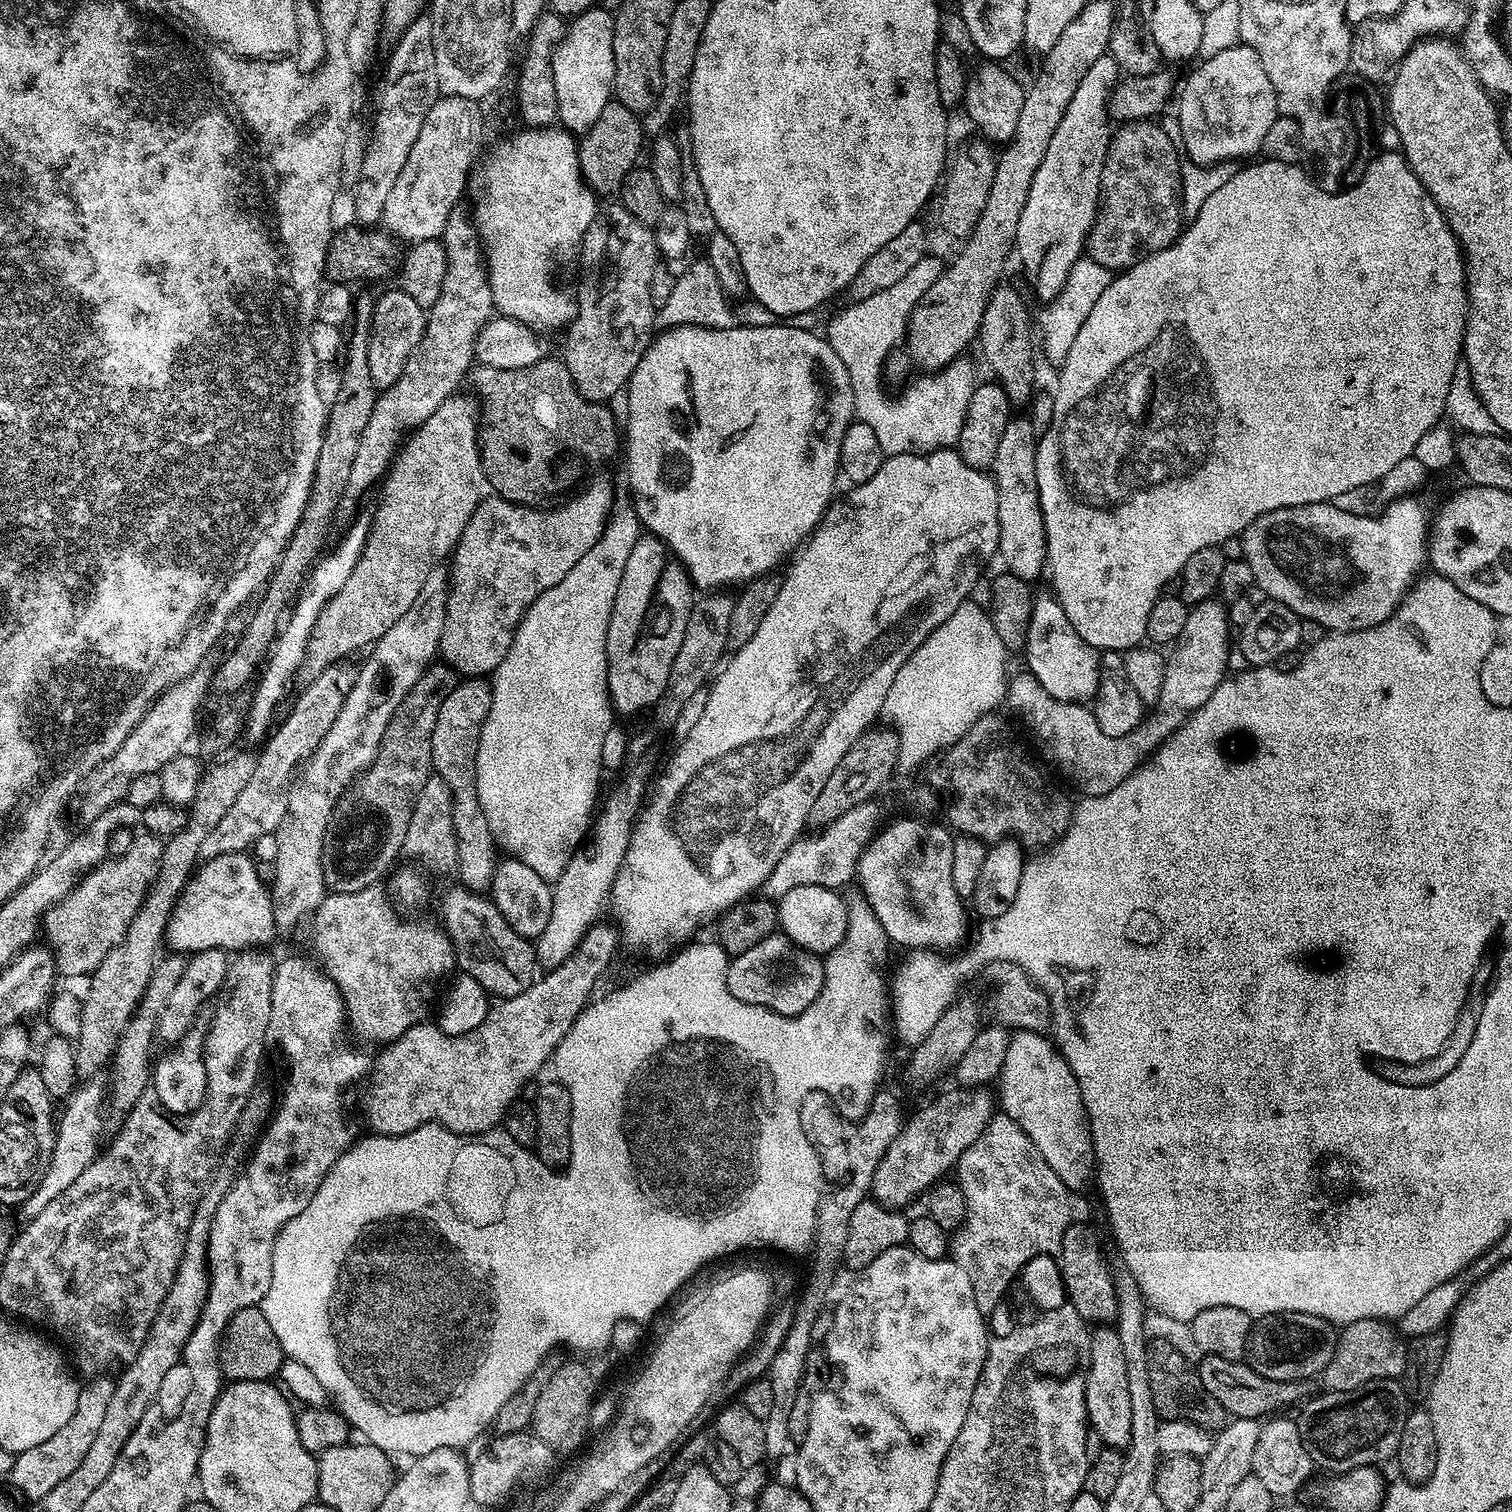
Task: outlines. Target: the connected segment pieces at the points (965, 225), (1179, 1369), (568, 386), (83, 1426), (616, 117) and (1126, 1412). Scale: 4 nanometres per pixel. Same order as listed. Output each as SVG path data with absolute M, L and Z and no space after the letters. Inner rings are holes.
M977 141L953 151L947 161L940 190L942 198L938 206L938 222L948 235L958 240L967 239L977 224L996 173L997 159L993 147L985 141Z
M1156 1340L1147 1345L1146 1370L1150 1380L1150 1398L1154 1402L1154 1410L1161 1420L1181 1420L1190 1422L1199 1428L1201 1432L1217 1433L1225 1424L1229 1423L1230 1417L1226 1409L1219 1404L1209 1392L1205 1390L1200 1381L1199 1371L1188 1365L1188 1360L1168 1340Z
M545 358L534 362L525 368L515 368L514 370L498 370L491 368L485 364L473 367L470 372L470 384L472 380L472 388L476 391L476 396L480 399L480 424L478 420L478 439L480 442L480 469L484 472L484 478L487 487L491 489L495 495L499 496L501 500L509 500L512 504L521 506L544 506L552 500L555 496L563 497L565 494L571 493L577 487L576 483L580 479L583 481L591 468L599 466L603 460L608 460L616 452L616 447L621 447L622 434L616 430L618 423L612 416L609 405L604 402L597 402L595 400L587 400L574 386L574 382L570 378L570 370L565 366L563 359Z
M105 1374L89 1379L81 1387L80 1397L77 1400L77 1409L70 1420L52 1438L46 1439L38 1446L33 1446L25 1452L15 1453L12 1461L10 1481L24 1496L29 1496L29 1501L35 1502L42 1499L62 1478L74 1474L78 1470L78 1462L86 1458L86 1450L94 1443L94 1434L98 1434L98 1425L106 1415L106 1405L110 1402L110 1394L114 1394L116 1380L111 1375ZM88 1384L88 1385L87 1385Z
M609 102L598 115L597 121L579 137L580 173L584 176L585 184L597 197L603 198L611 192L616 194L621 191L621 184L628 173L637 167L640 136L642 137L641 117L621 104Z
M1115 1327L1091 1329L1084 1370L1084 1405L1091 1431L1098 1434L1101 1445L1127 1449L1130 1440L1130 1386L1126 1378L1126 1358Z

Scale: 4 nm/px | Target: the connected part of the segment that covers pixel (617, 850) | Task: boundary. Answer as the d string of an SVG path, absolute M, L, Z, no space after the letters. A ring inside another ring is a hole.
M636 768L630 771L611 790L600 812L597 811L585 837L584 849L580 853L577 851L565 863L563 874L554 881L550 918L534 944L541 969L549 970L558 967L578 946L584 932L597 923L601 917L600 911L603 908L605 911L612 895L614 878L622 866L622 858L629 846L632 825L645 801L647 788L643 770Z

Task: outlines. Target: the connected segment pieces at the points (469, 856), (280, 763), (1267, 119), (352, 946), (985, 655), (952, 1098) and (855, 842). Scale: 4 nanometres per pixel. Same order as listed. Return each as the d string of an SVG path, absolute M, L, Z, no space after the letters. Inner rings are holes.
M465 677L450 691L438 710L434 728L431 731L431 771L446 782L451 794L451 812L455 838L457 840L455 875L460 876L459 883L472 892L487 893L491 887L492 869L496 865L492 858L492 839L488 819L480 808L480 802L475 790L475 758L476 748L480 741L480 726L484 724L485 716L492 701L491 683L483 677Z
M332 670L323 672L318 674L310 683L303 685L299 689L301 691L300 697L293 702L292 709L284 716L284 721L280 725L277 723L271 729L270 735L263 741L264 749L255 753L256 765L250 774L250 778L246 778L246 786L242 786L242 790L234 798L234 804L222 814L222 820L203 839L200 846L200 856L204 860L214 858L218 854L245 851L249 847L247 844L254 843L259 836L266 835L267 837L274 832L282 819L282 814L286 811L287 792L282 792L282 788L287 788L286 778L293 778L290 774L292 764L297 762L296 758L302 758L306 761L306 754L312 755L315 752L342 708L346 688L344 684L343 686L340 685L340 680L334 673L335 671Z
M1238 43L1228 50L1199 61L1201 64L1188 76L1184 89L1180 92L1180 136L1193 165L1214 165L1228 161L1240 162L1243 156L1257 155L1262 146L1262 138L1274 126L1277 118L1276 91L1262 66L1262 58L1251 46Z
M365 890L325 895L311 921L312 940L316 943L315 959L319 967L340 988L351 1035L357 1041L369 1040L375 1046L387 1046L427 1017L424 1015L432 1000L432 987L436 980L444 975L447 977L456 968L456 955L443 927L419 924L416 920L399 920L382 901L372 900L370 893Z
M965 602L946 618L932 633L912 651L912 656L898 670L886 702L882 709L888 715L891 725L900 738L899 763L908 768L920 764L928 755L939 753L953 741L962 738L962 734L978 717L991 710L999 709L1005 699L1006 675L1004 676L1004 643L992 625L992 617L981 605Z
M952 1086L949 1092L933 1098L916 1113L905 1119L898 1138L890 1142L890 1150L878 1162L878 1170L872 1179L871 1199L884 1208L907 1209L907 1204L916 1195L927 1193L933 1184L946 1172L951 1173L982 1130L992 1121L994 1115L994 1096L987 1087L966 1088Z
M864 804L854 806L827 828L812 834L816 836L804 834L794 839L780 853L778 862L765 876L762 885L763 895L768 898L779 898L786 894L786 890L794 890L794 886L826 886L840 890L843 889L843 884L851 885L858 853L869 835L866 809Z

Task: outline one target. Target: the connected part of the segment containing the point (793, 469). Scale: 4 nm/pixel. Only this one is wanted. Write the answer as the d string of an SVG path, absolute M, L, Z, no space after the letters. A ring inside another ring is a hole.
M772 322L776 324L756 324L753 328L699 328L698 325L678 325L676 327L665 327L659 335L649 343L648 349L642 354L638 366L632 371L632 377L628 380L626 391L628 394L628 420L626 423L626 448L628 444L628 477L626 483L630 489L630 499L636 507L636 517L640 519L641 525L656 539L662 541L669 553L686 569L688 579L692 581L697 589L704 590L724 590L727 584L743 585L745 582L754 580L758 576L767 576L780 563L783 565L789 559L788 548L797 547L799 542L807 541L808 537L816 531L817 524L824 519L824 513L828 510L828 505L833 503L832 487L836 484L838 473L840 472L839 448L842 444L843 434L847 430L848 424L854 420L856 407L854 406L854 390L850 386L850 374L846 374L846 366L842 366L842 358L834 354L834 350L828 345L827 339L823 335L815 336L812 332L807 332L804 328L791 328L788 322Z

